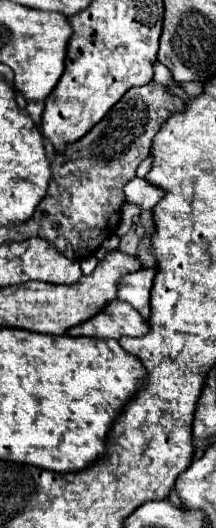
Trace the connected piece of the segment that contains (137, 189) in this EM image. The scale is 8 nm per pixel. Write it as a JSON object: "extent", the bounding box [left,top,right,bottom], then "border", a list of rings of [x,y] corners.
{"extent":[126,178,164,210],"border":[[[132,178],[126,188],[126,204],[138,204],[142,210],[148,210],[148,208],[154,208],[160,198],[164,196],[164,190],[150,184],[146,178]]]}

